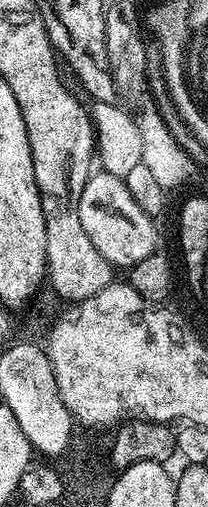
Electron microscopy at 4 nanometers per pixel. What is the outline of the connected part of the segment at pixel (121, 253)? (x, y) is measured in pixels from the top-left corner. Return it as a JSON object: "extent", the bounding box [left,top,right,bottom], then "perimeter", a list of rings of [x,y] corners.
{"extent":[78,172,157,268],"perimeter":[[[93,172],[86,180],[86,188],[82,188],[82,200],[78,200],[78,220],[82,220],[82,228],[94,246],[113,268],[130,268],[138,264],[138,260],[146,260],[146,256],[157,253],[156,225],[148,218],[126,188],[124,179],[110,176],[103,172]]]}

